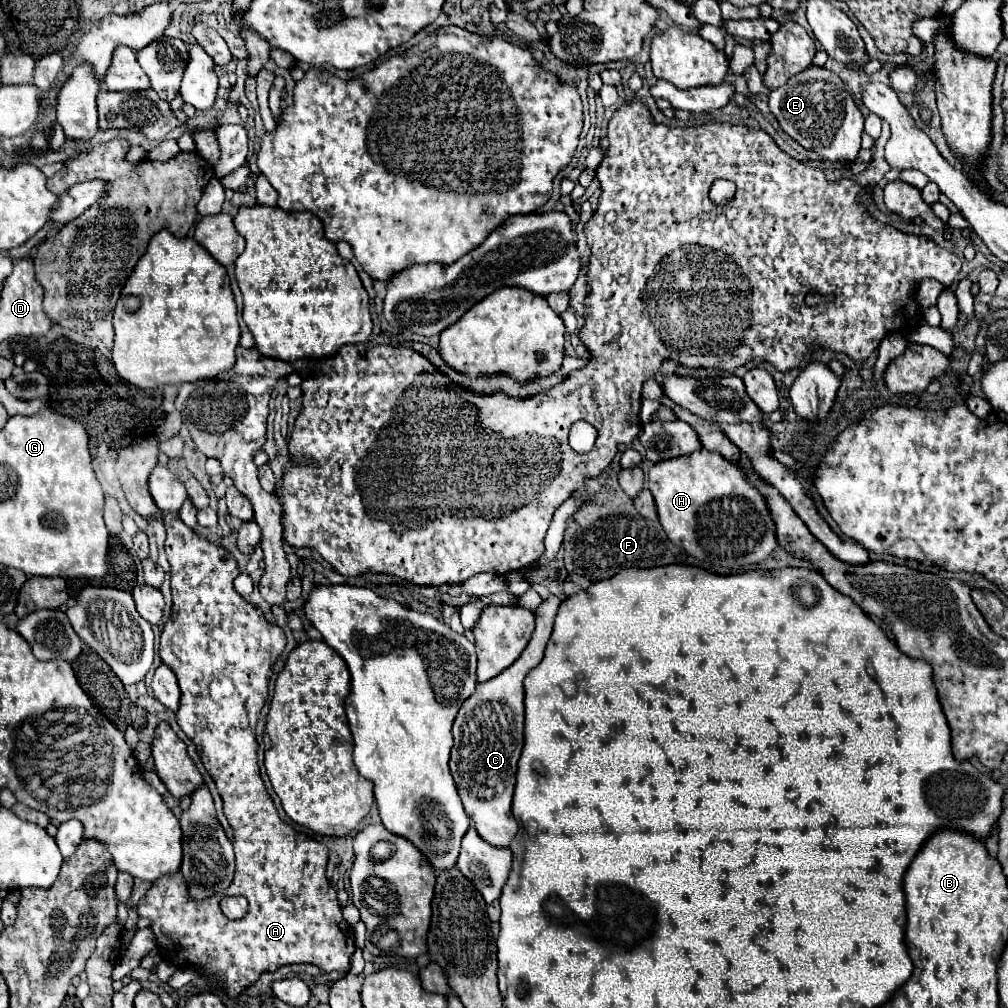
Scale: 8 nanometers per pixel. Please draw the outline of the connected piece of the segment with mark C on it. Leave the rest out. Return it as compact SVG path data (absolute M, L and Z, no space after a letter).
M550 595L546 601L542 601L542 605L536 613L536 631L534 631L528 647L524 649L524 655L520 655L520 659L516 659L516 663L512 667L508 667L508 671L504 671L504 675L498 675L496 679L492 679L492 683L478 683L476 691L462 703L462 707L456 715L456 721L454 721L454 749L452 749L450 767L452 767L456 787L458 787L458 795L462 799L464 811L468 813L478 835L494 847L510 847L510 843L514 841L516 831L518 831L518 821L512 817L510 805L512 805L512 793L514 793L516 763L520 759L522 745L524 745L524 687L522 687L522 681L524 681L526 673L532 667L536 667L544 657L544 649L546 649L550 633L552 633L552 623L554 623L558 605L560 605L560 599L556 595Z

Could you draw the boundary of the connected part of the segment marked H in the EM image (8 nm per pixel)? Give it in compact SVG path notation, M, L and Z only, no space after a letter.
M700 449L692 455L682 455L680 459L666 459L656 463L648 471L646 487L654 495L658 517L668 539L698 561L706 561L714 567L724 569L748 569L750 565L768 559L778 547L776 523L772 519L764 495L754 483L748 481L748 475L740 471L740 467L734 467L734 463L726 461L716 451Z

